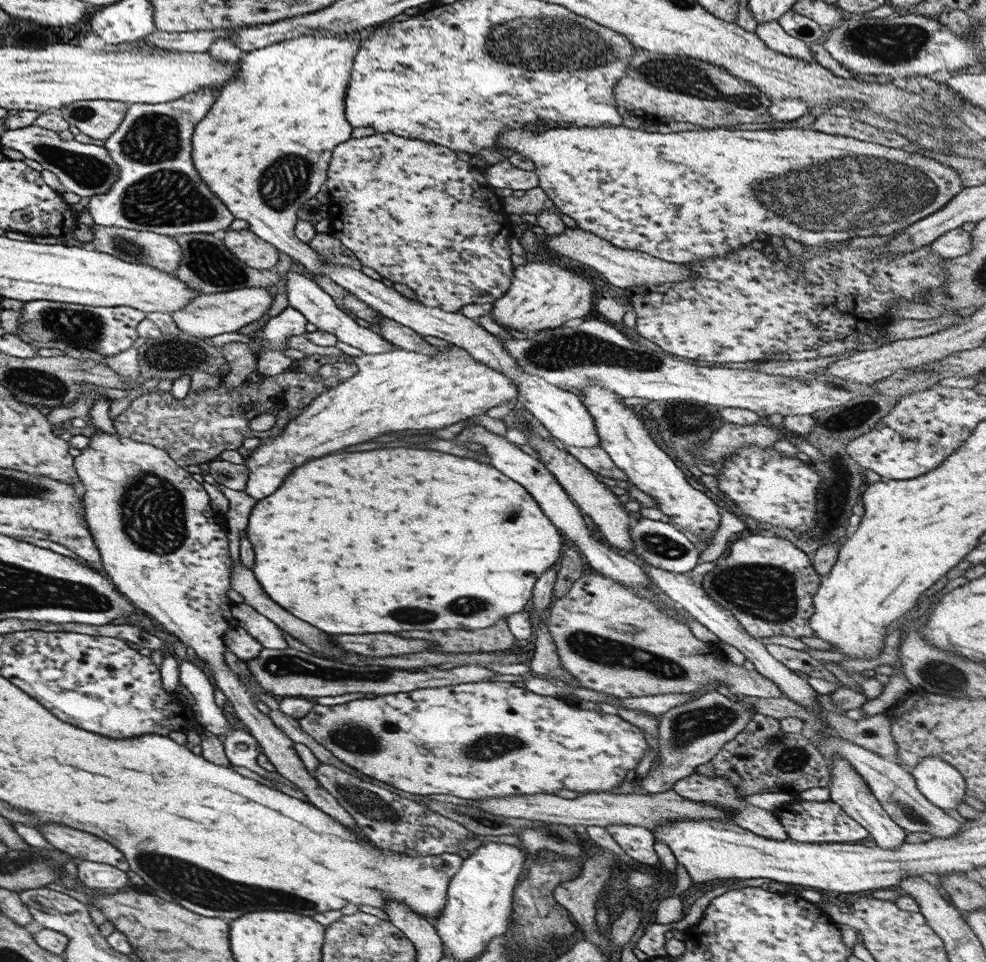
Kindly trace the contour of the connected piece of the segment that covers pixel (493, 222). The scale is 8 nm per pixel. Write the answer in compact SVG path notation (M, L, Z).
M377 132L361 138L351 137L349 140L337 144L331 151L324 181L324 185L329 190L327 206L330 221L326 233L349 249L362 266L375 270L379 276L387 278L392 283L405 284L407 288L412 289L415 300L427 307L437 307L445 312L459 312L459 309L465 304L480 304L487 308L507 292L513 278L513 264L509 259L512 253L509 251L507 240L514 236L512 224L507 219L508 213L503 210L500 197L495 194L495 188L487 182L483 172L483 168L457 158L455 152L450 151L447 147L424 140Z

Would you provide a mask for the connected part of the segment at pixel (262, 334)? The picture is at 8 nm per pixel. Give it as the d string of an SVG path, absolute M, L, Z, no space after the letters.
M287 306L276 316L268 317L263 327L255 331L257 337L253 337L253 333L250 333L248 337L259 348L282 353L286 349L285 340L302 334L305 322L300 312Z

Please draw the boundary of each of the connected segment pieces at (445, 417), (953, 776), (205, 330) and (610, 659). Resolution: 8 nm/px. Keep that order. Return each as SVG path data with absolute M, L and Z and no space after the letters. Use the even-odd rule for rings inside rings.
M450 344L447 348L439 348L435 356L425 356L409 350L395 349L381 354L362 354L351 357L343 352L340 356L352 359L357 370L347 380L339 383L327 392L318 394L292 420L289 420L279 434L262 439L261 443L250 451L245 458L244 466L249 470L243 492L261 500L273 494L285 476L301 466L305 460L321 458L329 452L339 452L347 446L367 442L379 434L401 432L401 430L435 430L443 429L471 416L485 414L490 408L503 405L516 396L515 384L507 376L487 368L485 364L473 360L465 350Z
M925 756L909 770L917 790L933 806L953 810L966 794L963 777L956 768L937 756Z
M240 288L227 292L197 295L187 305L170 313L175 326L186 335L195 338L211 338L223 332L235 332L243 326L247 326L259 316L267 314L267 310L273 300L265 288Z
M592 571L581 574L564 596L553 599L546 617L555 652L561 660L561 668L573 680L579 680L583 688L619 698L690 693L694 690L724 691L730 696L743 694L755 698L782 696L775 683L759 675L756 670L749 671L743 665L731 663L718 646L695 638L685 623L665 615L655 603Z

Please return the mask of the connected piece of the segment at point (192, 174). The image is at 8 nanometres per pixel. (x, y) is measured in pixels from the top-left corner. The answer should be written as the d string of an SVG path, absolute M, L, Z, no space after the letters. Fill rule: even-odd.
M197 88L177 101L129 105L117 130L104 140L119 175L105 194L89 198L86 209L93 223L170 237L229 228L233 215L201 184L189 158L191 128L211 108L215 94L213 88Z

